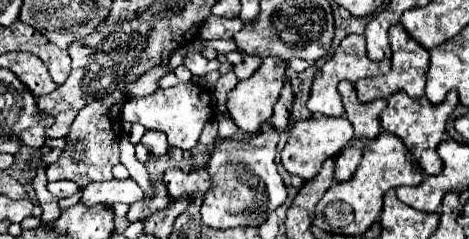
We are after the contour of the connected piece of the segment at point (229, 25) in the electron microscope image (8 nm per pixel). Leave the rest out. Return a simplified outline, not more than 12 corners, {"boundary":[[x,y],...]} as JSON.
{"boundary":[[209,16],[203,40],[231,40],[243,28],[239,18]]}

